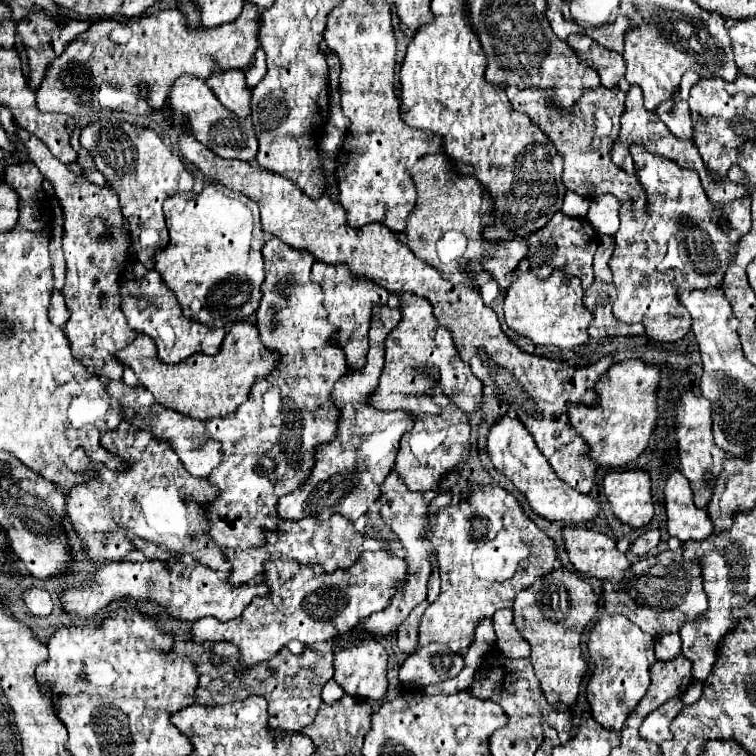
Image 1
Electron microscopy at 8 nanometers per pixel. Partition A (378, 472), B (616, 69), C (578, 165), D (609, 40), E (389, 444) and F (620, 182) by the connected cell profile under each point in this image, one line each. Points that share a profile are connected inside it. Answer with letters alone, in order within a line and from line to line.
A E
B
C F
D

